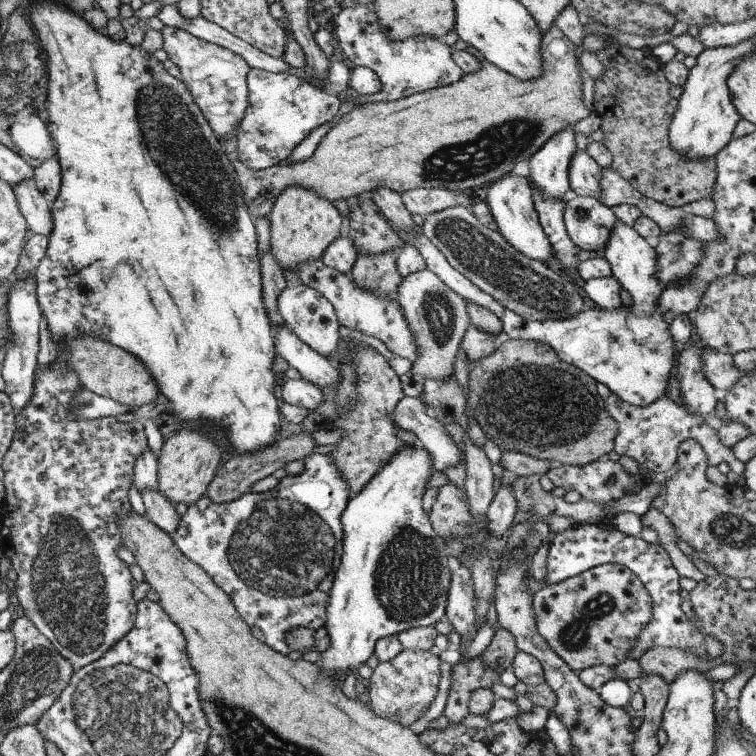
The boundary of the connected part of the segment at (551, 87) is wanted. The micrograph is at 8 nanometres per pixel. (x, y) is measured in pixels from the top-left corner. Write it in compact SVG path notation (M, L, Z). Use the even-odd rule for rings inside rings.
M555 25L543 33L542 76L534 80L524 82L514 78L504 70L496 68L494 64L486 62L479 51L473 49L471 53L480 60L478 72L465 74L450 86L413 94L397 101L367 103L350 110L328 131L318 143L314 154L307 160L292 162L290 165L284 161L276 166L255 171L246 168L240 159L236 160L235 157L232 164L236 169L238 184L242 188L242 198L250 216L253 219L269 220L275 200L290 186L313 190L320 198L334 202L338 198L351 200L376 188L388 188L396 194L404 194L414 188L442 188L452 191L472 188L482 191L489 184L498 182L502 176L510 174L518 162L528 160L538 152L552 135L590 115L582 97L582 78L574 46L570 46L562 58L548 54L548 41L558 36L562 36L562 32Z

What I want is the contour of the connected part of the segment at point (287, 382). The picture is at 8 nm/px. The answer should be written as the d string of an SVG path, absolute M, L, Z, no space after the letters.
M283 379L279 384L278 393L281 402L305 408L308 412L315 411L324 402L324 392L321 388L304 379Z

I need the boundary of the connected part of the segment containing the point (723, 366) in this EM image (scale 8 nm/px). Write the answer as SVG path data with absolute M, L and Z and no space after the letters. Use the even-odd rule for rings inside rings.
M708 348L702 355L702 364L708 380L716 390L730 390L743 373L736 368L733 356Z

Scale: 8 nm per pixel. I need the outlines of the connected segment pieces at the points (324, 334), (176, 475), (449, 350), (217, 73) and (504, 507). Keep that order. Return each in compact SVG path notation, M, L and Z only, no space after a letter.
M306 285L285 288L278 296L278 310L290 330L296 334L296 338L308 344L316 354L325 357L329 361L336 356L337 346L342 338L338 332L340 328L334 307L327 298L324 298L317 290Z
M183 424L182 429L164 441L160 458L157 458L159 491L174 505L184 503L189 506L198 502L216 476L221 458L222 451L212 436Z
M426 268L402 279L397 303L418 346L418 356L413 362L412 371L430 380L448 380L454 374L455 354L460 342L471 325L466 312L467 302L435 272Z
M165 26L161 33L164 42L162 48L168 53L168 59L178 66L181 81L202 110L216 138L222 142L223 138L240 126L246 114L250 64L231 50L196 38L185 30Z
M500 486L486 511L489 534L496 538L504 536L510 530L517 511L518 504L510 486Z

